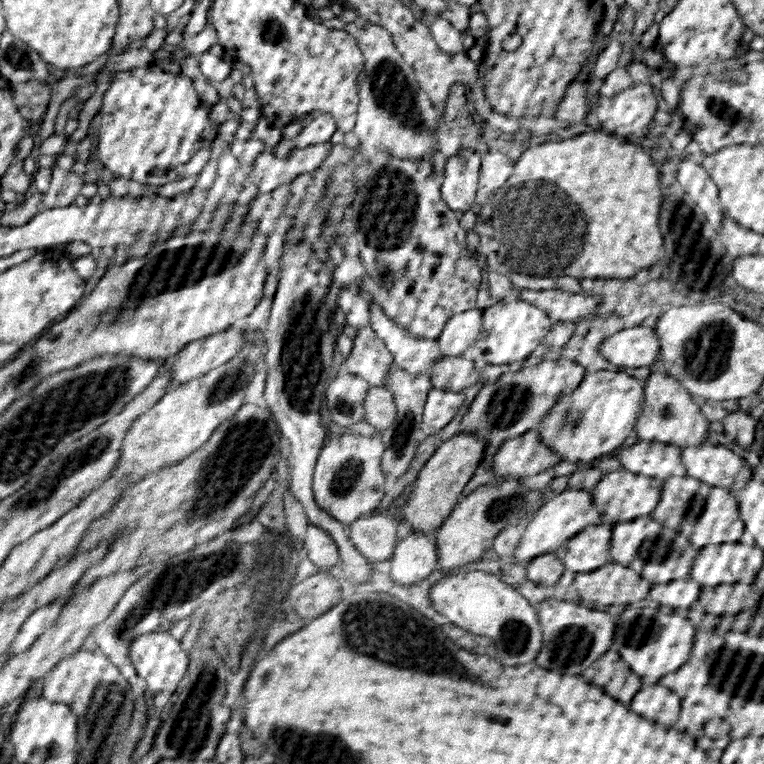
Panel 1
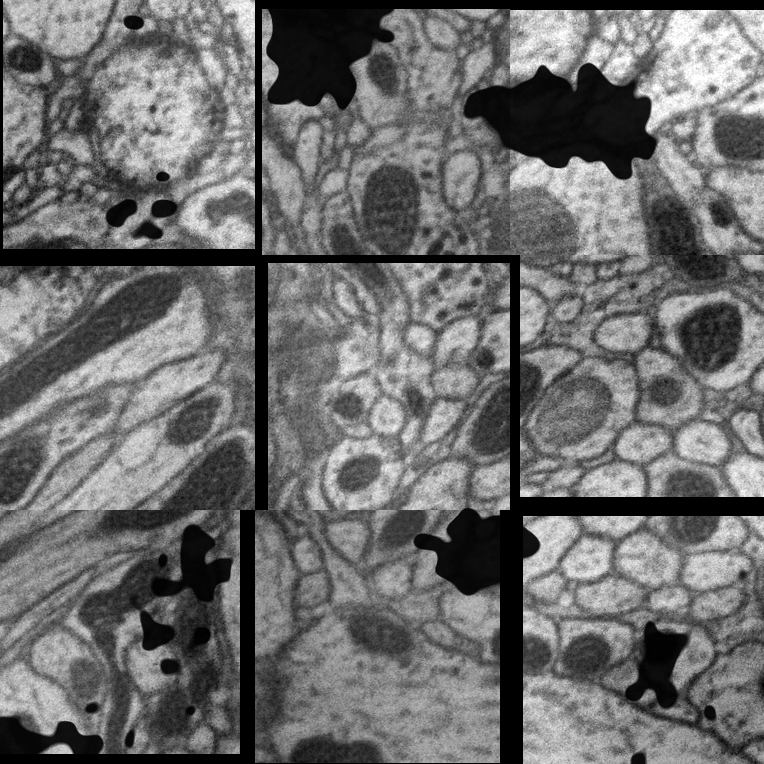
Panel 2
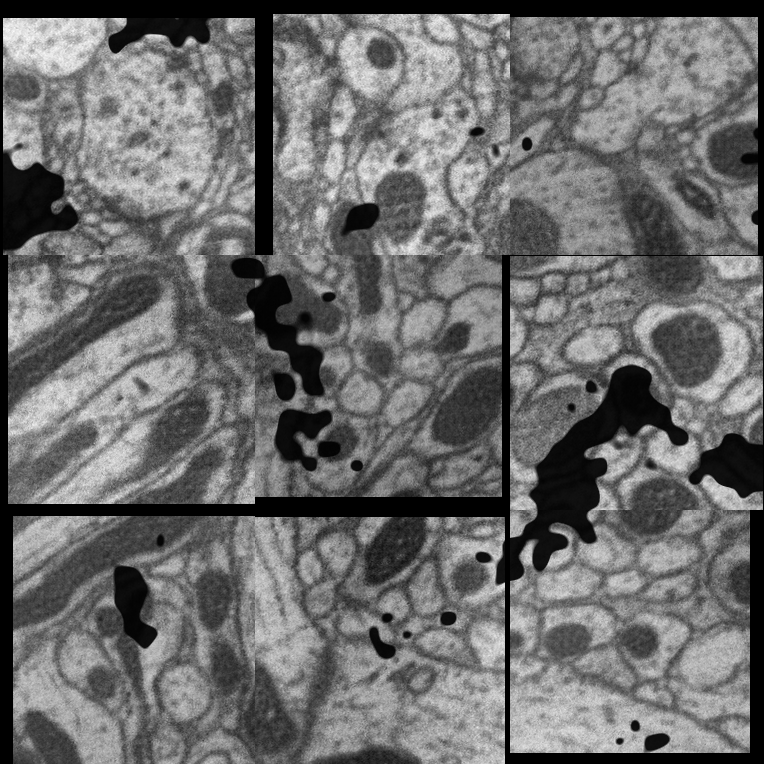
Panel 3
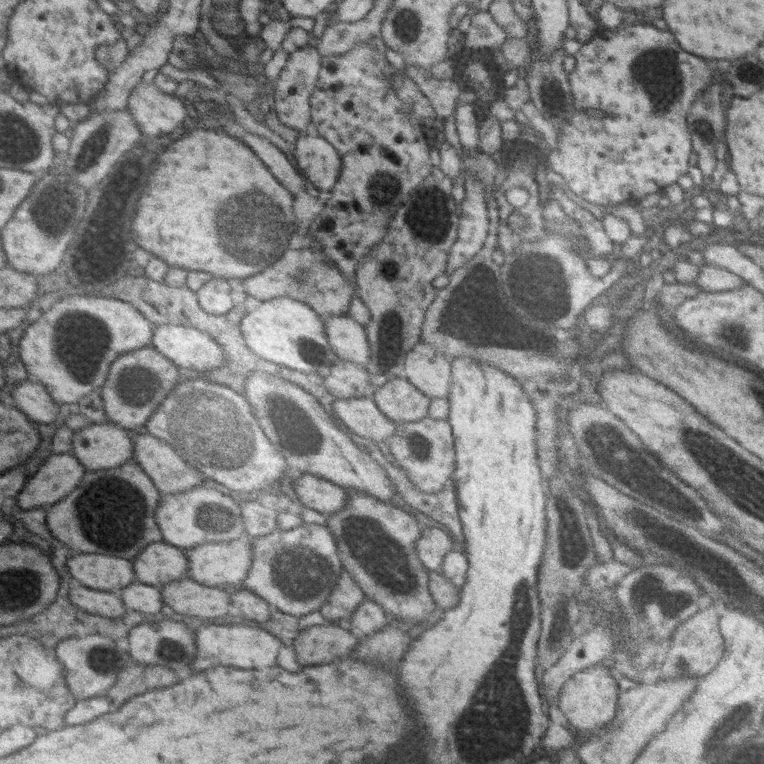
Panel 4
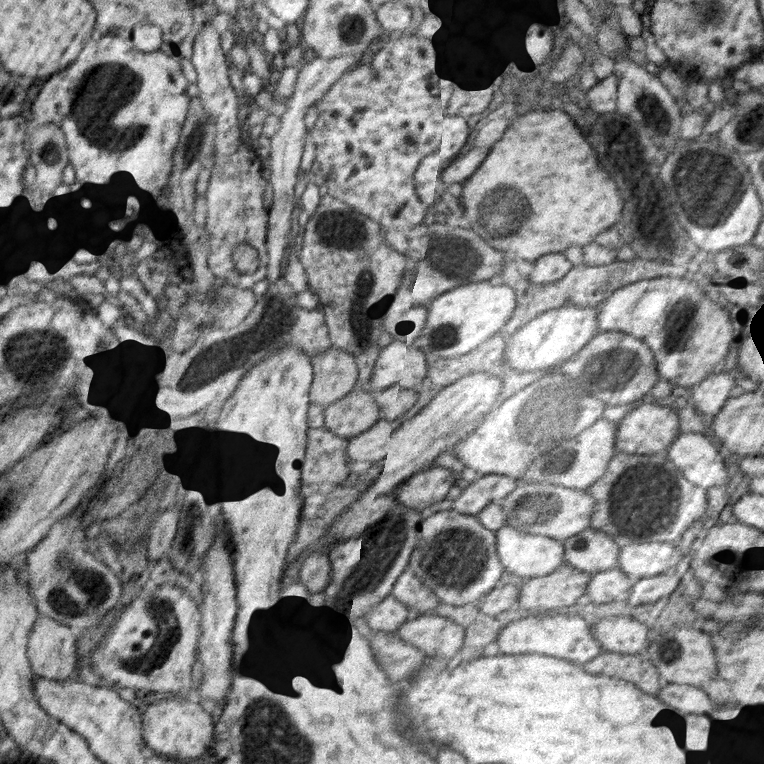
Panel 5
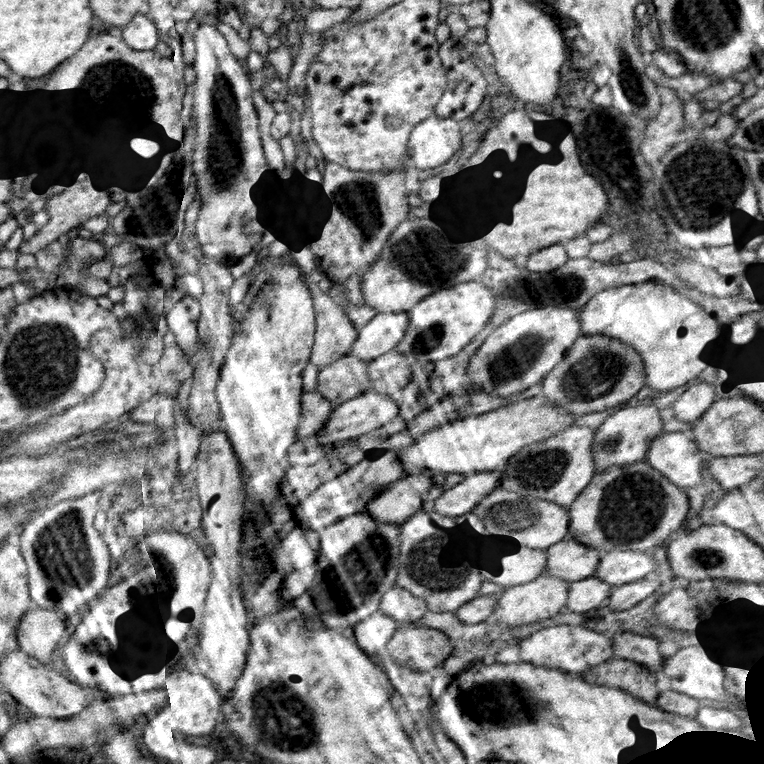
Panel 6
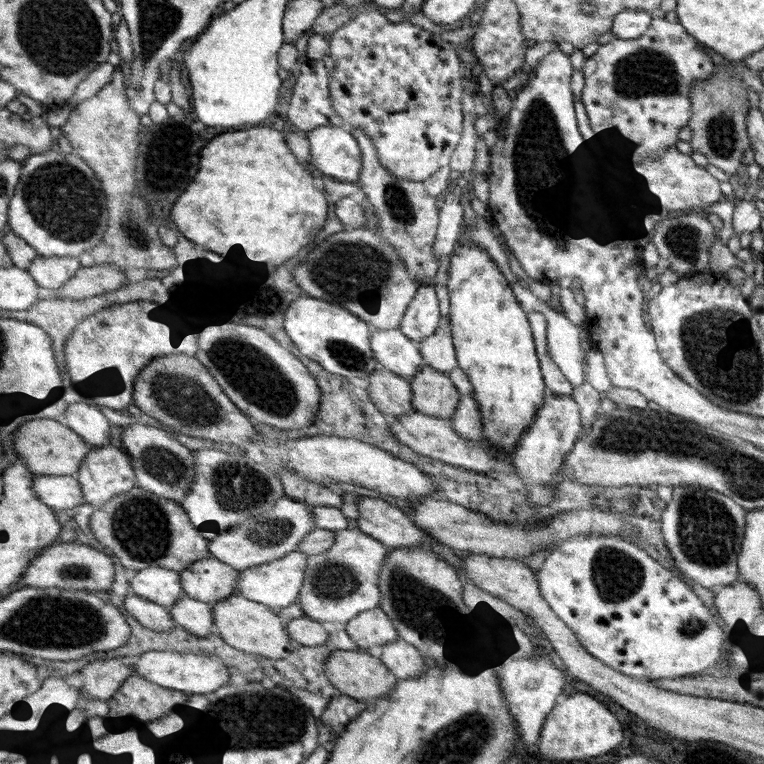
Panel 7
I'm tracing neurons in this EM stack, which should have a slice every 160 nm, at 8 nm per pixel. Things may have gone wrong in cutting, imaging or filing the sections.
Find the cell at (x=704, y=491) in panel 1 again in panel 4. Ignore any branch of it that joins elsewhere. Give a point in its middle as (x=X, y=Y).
(x=111, y=512)

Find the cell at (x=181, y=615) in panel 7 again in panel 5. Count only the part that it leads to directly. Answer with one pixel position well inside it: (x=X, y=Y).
(x=611, y=586)

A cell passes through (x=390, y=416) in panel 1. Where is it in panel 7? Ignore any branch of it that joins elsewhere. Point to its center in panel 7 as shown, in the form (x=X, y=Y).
(x=432, y=393)

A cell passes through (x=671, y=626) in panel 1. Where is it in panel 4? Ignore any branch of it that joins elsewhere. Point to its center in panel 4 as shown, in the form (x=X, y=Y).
(x=89, y=664)

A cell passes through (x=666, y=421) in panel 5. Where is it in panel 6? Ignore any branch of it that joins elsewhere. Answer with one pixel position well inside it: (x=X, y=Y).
(x=625, y=439)

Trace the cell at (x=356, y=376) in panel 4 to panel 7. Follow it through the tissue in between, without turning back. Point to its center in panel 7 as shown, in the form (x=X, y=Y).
(x=390, y=394)

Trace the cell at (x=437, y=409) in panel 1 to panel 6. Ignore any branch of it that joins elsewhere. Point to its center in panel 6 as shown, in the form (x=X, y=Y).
(x=360, y=417)

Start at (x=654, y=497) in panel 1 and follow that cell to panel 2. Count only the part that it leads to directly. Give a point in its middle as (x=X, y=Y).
(x=615, y=490)

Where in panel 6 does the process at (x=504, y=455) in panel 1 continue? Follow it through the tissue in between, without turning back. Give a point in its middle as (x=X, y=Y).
(x=398, y=503)

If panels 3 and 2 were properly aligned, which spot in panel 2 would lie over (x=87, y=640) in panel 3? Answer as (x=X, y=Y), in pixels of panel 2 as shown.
(x=60, y=623)

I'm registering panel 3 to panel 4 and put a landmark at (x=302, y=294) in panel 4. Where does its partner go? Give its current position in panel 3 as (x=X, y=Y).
(x=453, y=282)

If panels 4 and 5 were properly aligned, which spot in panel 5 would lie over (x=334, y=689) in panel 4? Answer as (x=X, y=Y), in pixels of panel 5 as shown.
(x=431, y=672)

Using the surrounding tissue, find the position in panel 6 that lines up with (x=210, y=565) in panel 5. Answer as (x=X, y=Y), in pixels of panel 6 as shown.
(x=212, y=533)

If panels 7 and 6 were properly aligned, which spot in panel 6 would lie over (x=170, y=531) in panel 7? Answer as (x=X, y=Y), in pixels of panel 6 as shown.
(x=593, y=516)

